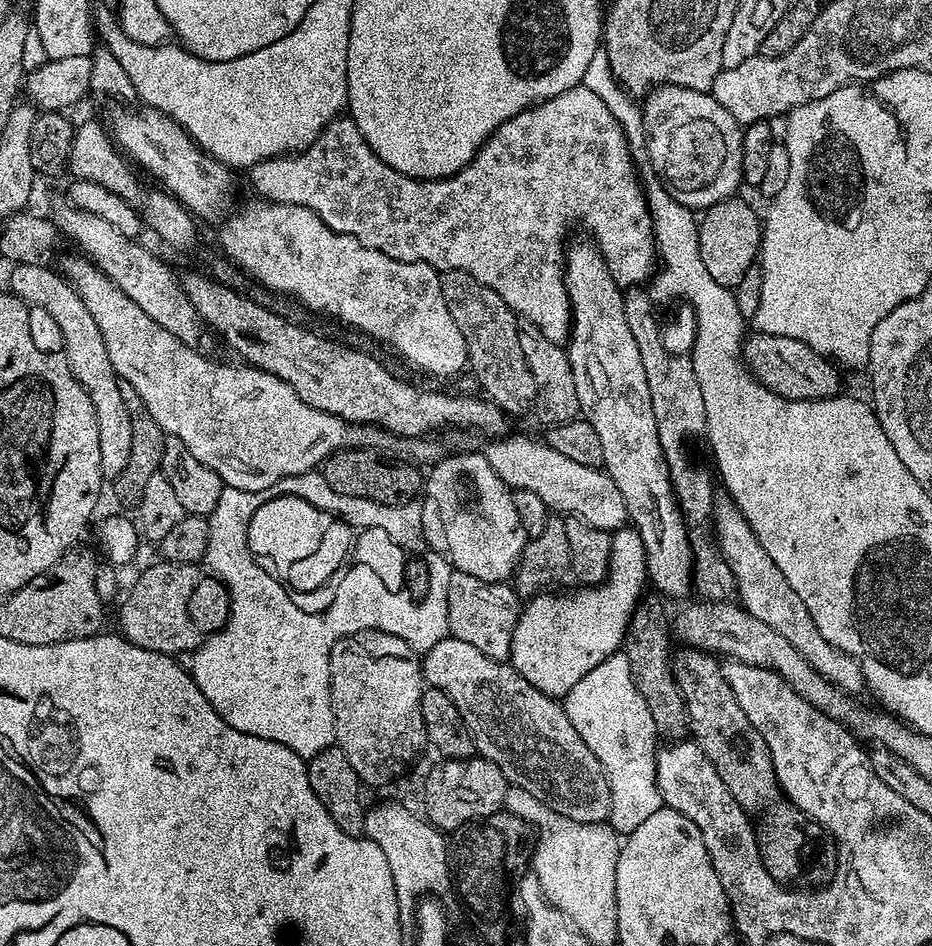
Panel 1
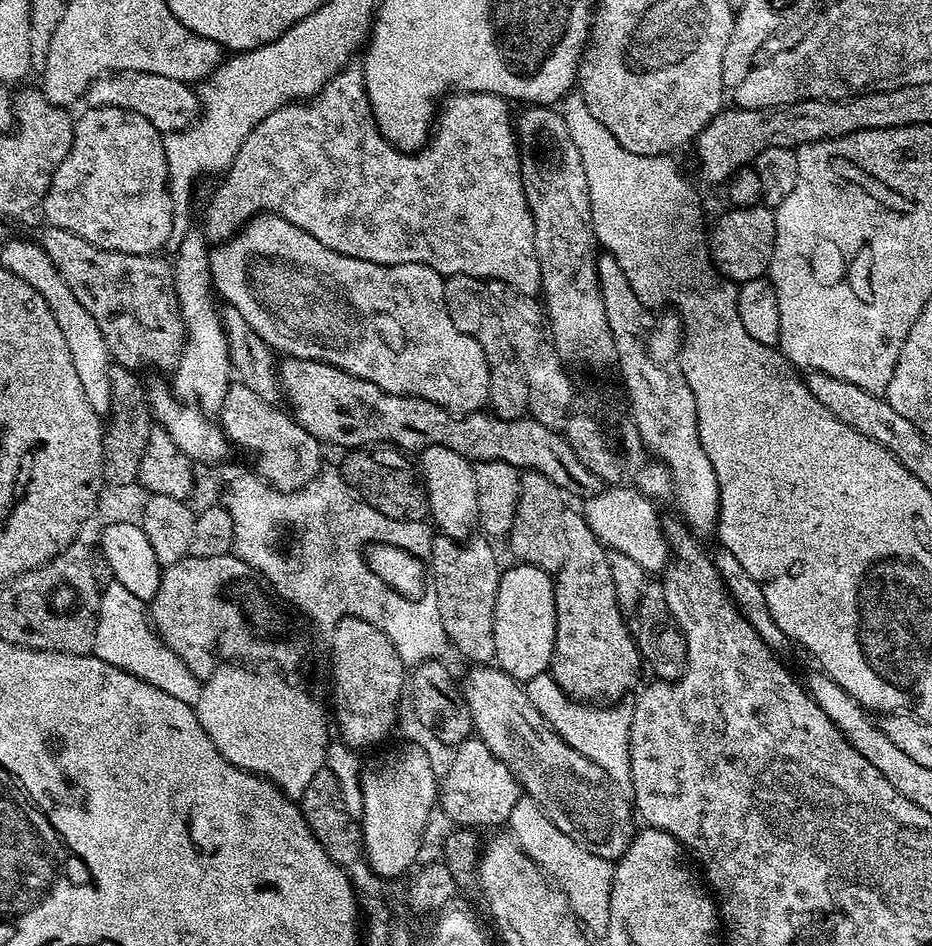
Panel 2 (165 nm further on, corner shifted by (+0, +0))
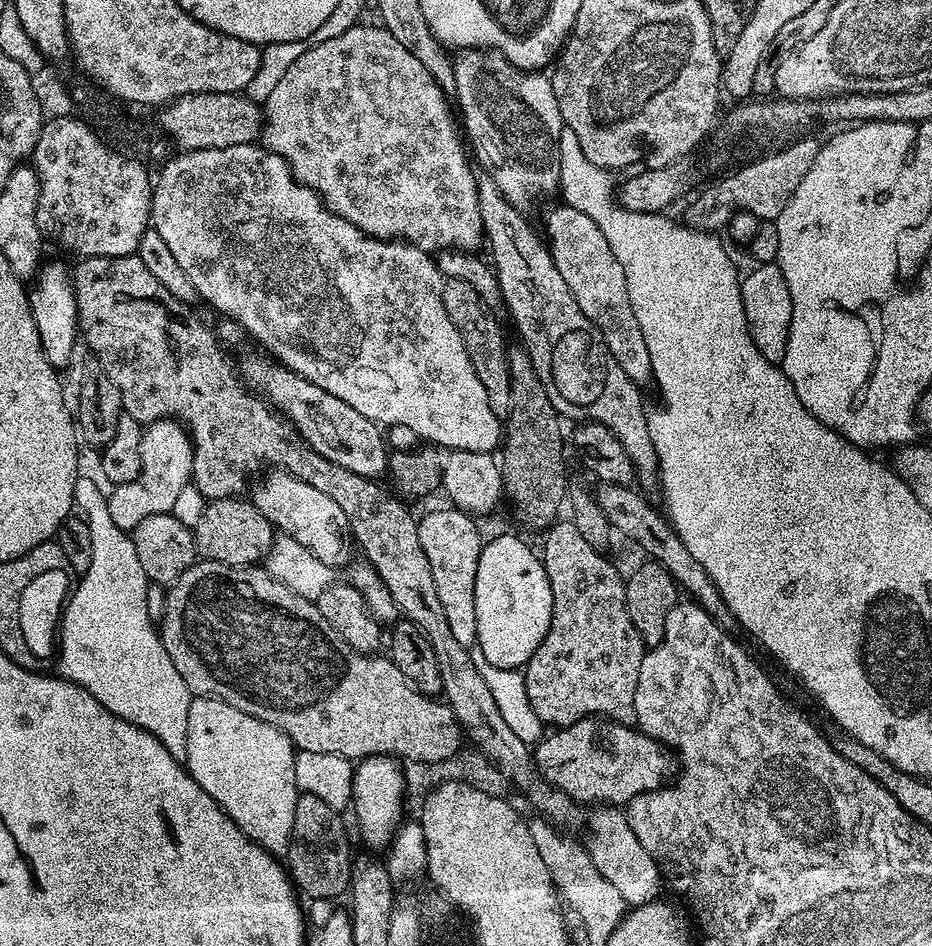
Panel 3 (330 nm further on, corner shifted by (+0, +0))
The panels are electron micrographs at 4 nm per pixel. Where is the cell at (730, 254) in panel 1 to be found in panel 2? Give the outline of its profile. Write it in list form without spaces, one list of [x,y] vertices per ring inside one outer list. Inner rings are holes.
[[[764,204],[730,208],[727,211],[708,234],[709,256],[713,267],[721,276],[735,284],[763,277],[773,260],[774,240],[777,238],[775,211]]]

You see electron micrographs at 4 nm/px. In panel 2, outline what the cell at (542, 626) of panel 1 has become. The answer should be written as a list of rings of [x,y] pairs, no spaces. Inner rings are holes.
[[[513,563],[513,568],[505,567],[498,582],[498,598],[494,606],[494,664],[514,679],[527,682],[535,675],[549,671],[554,654],[554,638],[556,637],[556,603],[553,577],[540,568],[529,564]]]

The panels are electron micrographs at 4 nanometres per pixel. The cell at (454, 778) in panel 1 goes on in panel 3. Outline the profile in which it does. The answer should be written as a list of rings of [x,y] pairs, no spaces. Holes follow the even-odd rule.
[[[587,716],[569,728],[556,728],[553,733],[535,745],[536,767],[546,783],[553,784],[581,805],[627,806],[638,794],[665,787],[673,775],[673,753],[631,724]]]

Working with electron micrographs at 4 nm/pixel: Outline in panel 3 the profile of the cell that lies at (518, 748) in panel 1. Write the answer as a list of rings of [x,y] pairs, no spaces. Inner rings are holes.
[[[596,806],[587,813],[586,829],[588,841],[586,847],[594,866],[598,866],[598,874],[606,878],[622,894],[625,905],[649,904],[661,895],[662,873],[660,867],[646,854],[646,846],[634,838],[634,830],[630,830],[627,815],[616,806]]]

